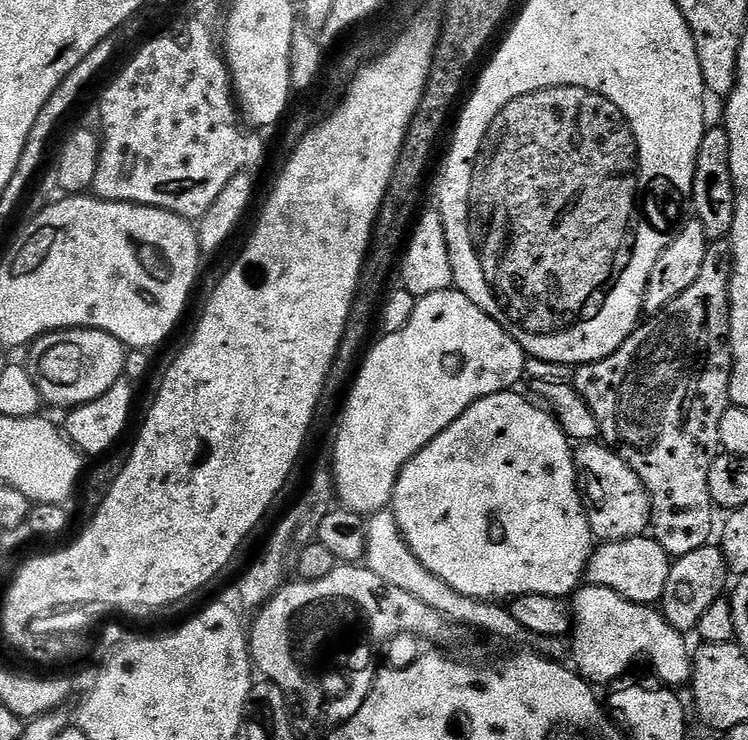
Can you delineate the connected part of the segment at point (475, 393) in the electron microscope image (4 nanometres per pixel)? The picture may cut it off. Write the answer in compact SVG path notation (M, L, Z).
M455 287L442 290L438 294L426 294L417 299L414 306L414 314L410 314L410 322L406 322L406 326L402 326L402 330L397 332L389 332L379 337L381 340L373 346L368 352L368 357L364 360L364 369L360 373L355 373L354 379L351 381L352 393L348 396L348 405L344 408L344 417L340 420L340 429L336 432L336 449L332 452L332 461L330 467L336 482L336 491L338 500L347 511L358 512L361 514L371 514L373 512L383 512L392 503L392 495L394 494L394 486L398 482L400 472L406 467L415 456L422 451L434 438L438 438L438 434L442 434L442 430L446 430L446 426L450 426L461 414L470 406L474 406L474 402L478 402L482 398L486 398L490 394L498 394L505 390L512 390L517 387L516 383L520 379L525 379L524 363L526 353L524 347L498 322L494 322L494 318L487 316L478 306L474 306L474 302L470 302L470 298L466 298L466 294L462 294Z

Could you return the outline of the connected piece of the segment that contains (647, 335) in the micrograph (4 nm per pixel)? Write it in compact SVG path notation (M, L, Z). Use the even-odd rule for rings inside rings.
M728 240L711 241L706 262L702 262L702 274L698 274L690 290L678 294L657 316L647 317L614 354L593 364L579 365L574 372L578 394L590 406L603 443L617 452L626 466L638 474L642 486L646 486L652 507L650 535L673 558L705 547L712 536L714 505L708 479L710 466L721 451L718 421L730 407L732 395L732 350L728 335L731 258L732 246Z

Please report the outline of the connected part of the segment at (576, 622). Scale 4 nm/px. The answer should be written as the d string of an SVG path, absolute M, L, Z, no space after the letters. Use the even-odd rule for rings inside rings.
M584 586L571 597L570 611L570 660L575 671L593 685L618 679L643 656L652 663L661 685L687 685L691 681L693 653L690 648L688 652L685 633L677 632L655 607L630 602L609 588Z

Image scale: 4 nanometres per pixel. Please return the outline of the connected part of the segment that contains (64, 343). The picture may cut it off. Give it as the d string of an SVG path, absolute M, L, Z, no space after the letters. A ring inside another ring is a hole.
M61 328L59 332L48 332L32 341L27 352L26 367L34 378L34 386L38 386L41 401L63 410L77 408L106 394L124 376L126 345L97 328Z

